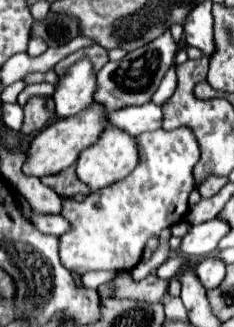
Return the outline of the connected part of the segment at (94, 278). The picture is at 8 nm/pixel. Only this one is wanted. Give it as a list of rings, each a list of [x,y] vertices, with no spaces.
[[[86,272],[80,276],[80,280],[82,280],[82,288],[96,290],[100,284],[106,284],[114,276],[116,276],[116,272]]]

